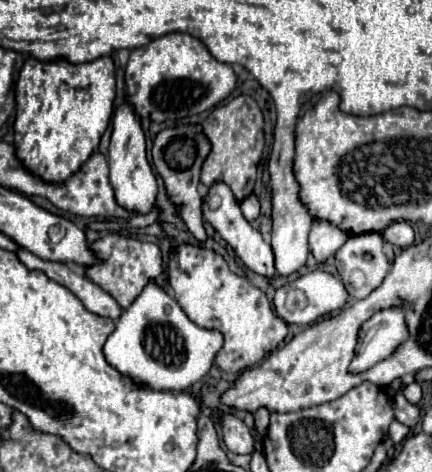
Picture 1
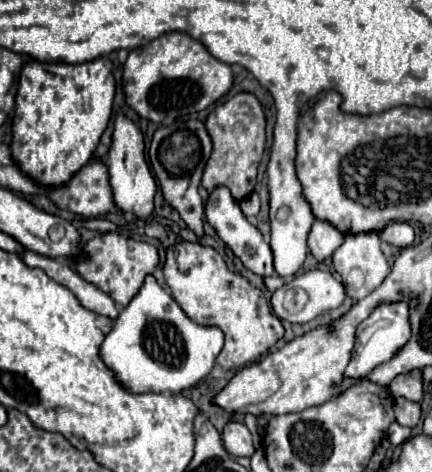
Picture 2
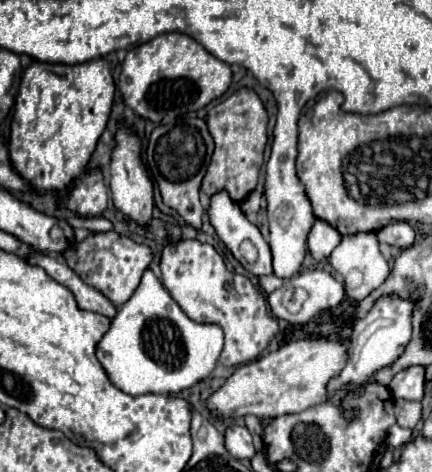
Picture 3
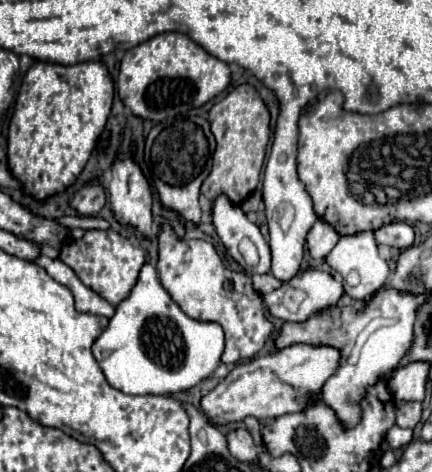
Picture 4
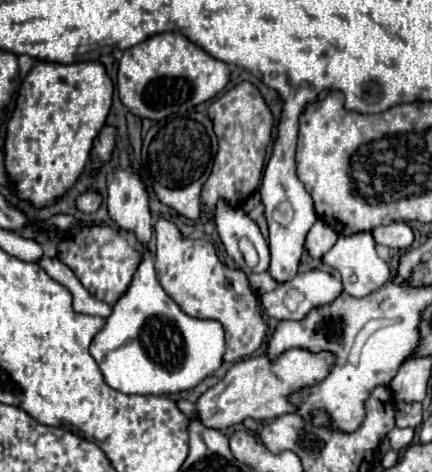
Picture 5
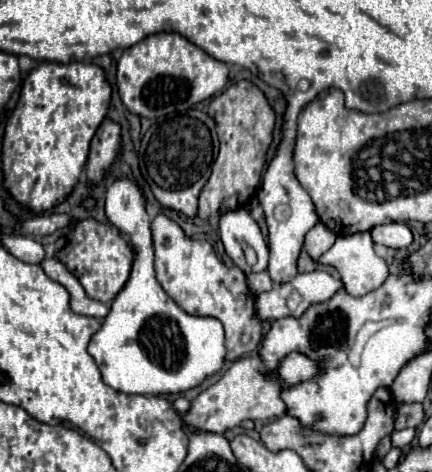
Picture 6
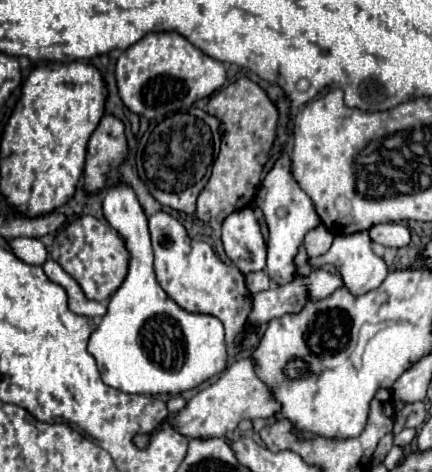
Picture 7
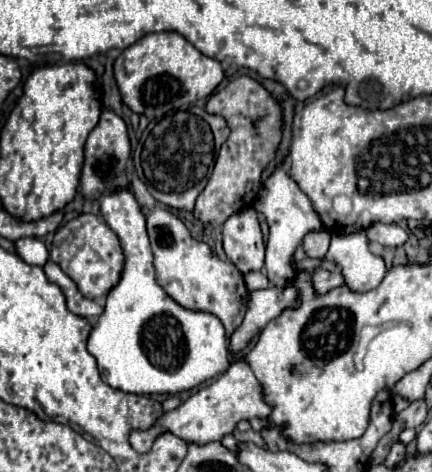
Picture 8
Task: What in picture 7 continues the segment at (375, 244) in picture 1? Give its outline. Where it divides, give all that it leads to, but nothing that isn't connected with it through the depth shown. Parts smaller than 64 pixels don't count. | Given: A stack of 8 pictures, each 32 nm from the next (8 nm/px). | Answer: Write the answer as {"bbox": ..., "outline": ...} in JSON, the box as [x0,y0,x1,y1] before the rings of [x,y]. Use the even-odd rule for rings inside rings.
{"bbox":[332,232,388,296],"outline":[[[354,232],[352,236],[336,236],[340,248],[334,252],[332,264],[340,270],[344,286],[354,294],[360,296],[378,288],[388,276],[386,262],[372,252],[372,240],[368,232]]]}

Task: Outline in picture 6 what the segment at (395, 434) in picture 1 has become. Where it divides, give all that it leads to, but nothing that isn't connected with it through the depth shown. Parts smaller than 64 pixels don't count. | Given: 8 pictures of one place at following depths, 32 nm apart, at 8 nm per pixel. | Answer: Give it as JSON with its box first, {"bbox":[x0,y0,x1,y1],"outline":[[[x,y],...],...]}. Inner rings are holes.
{"bbox":[390,428,414,448],"outline":[[[414,428],[394,430],[394,432],[390,434],[390,438],[392,438],[392,446],[394,446],[394,448],[406,448],[406,446],[412,442],[412,438],[414,438]]]}

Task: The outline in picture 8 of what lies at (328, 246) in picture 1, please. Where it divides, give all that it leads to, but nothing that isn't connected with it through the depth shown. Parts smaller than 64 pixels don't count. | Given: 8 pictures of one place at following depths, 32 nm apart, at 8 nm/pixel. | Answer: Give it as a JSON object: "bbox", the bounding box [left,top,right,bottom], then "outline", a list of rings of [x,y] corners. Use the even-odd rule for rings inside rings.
{"bbox":[304,228,330,258],"outline":[[[322,228],[320,232],[308,232],[304,236],[304,250],[310,258],[324,258],[330,246],[330,234]]]}

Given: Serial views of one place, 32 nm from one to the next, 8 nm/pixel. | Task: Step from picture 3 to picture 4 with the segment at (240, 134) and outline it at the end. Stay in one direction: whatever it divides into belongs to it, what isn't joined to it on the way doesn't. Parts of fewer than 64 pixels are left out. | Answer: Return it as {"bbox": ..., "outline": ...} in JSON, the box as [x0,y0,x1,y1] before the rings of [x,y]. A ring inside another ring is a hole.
{"bbox":[202,84,270,206],"outline":[[[242,84],[236,88],[236,92],[210,108],[208,122],[216,138],[216,152],[212,158],[210,174],[202,184],[202,194],[208,200],[214,200],[218,194],[224,192],[232,200],[232,204],[238,206],[258,186],[266,144],[270,138],[270,114],[258,92],[252,86]]]}

